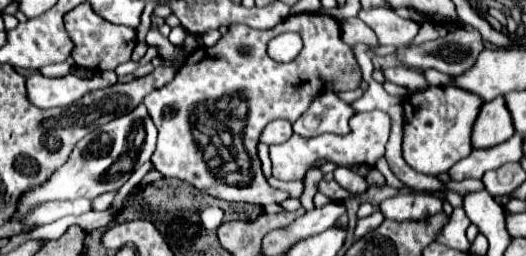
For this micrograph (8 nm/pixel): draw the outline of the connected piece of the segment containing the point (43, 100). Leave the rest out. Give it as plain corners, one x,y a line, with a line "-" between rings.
104,71
96,73
92,79
80,79
76,75
66,75
60,79
48,79
40,73
34,73
28,77
28,97
30,101
40,109
50,107
70,107
78,99
82,99
86,93
104,89
108,85
116,83
116,73

